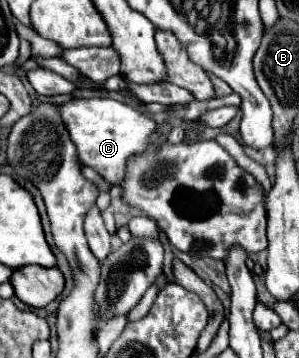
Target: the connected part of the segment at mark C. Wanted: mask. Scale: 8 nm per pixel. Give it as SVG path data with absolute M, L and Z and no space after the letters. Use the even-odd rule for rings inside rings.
M111 97L73 99L63 103L61 117L69 129L83 165L93 167L113 187L123 183L123 175L127 175L127 161L147 149L157 129L157 123L149 115Z

